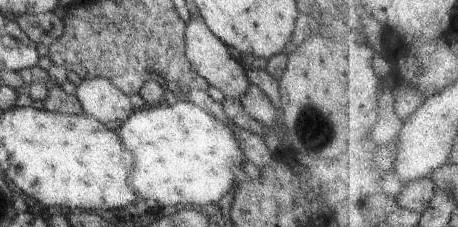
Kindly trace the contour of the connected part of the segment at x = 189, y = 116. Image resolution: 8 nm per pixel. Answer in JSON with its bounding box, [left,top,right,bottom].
[114,101,244,206]

